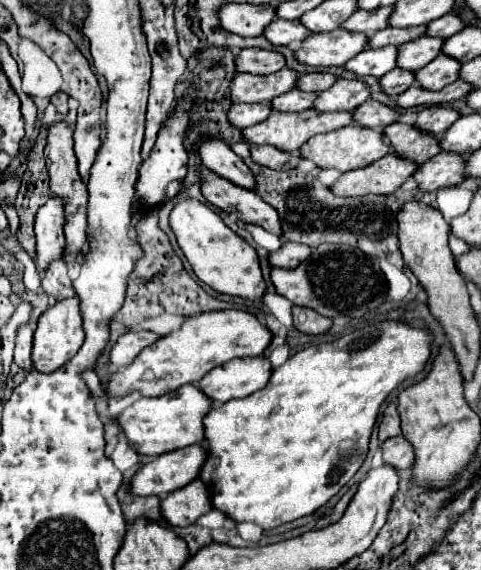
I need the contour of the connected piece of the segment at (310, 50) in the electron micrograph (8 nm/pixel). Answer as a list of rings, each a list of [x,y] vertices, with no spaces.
[[[335,29],[329,33],[311,33],[299,51],[295,51],[297,59],[305,65],[313,67],[333,67],[345,65],[345,61],[353,59],[361,53],[369,43],[369,37],[363,33],[349,33],[347,29]]]

